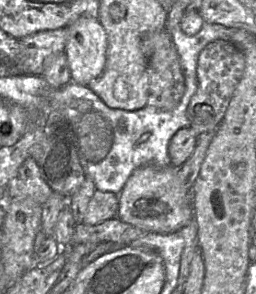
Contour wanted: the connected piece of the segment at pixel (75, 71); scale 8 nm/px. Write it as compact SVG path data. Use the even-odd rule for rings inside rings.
M82 16L66 27L65 54L72 81L88 86L104 70L107 35L95 17Z

